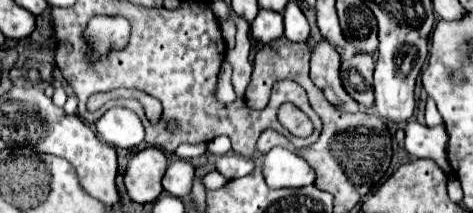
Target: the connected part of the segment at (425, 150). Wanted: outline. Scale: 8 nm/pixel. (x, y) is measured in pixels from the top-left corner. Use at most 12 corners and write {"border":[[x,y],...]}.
{"border":[[416,120],[404,126],[406,152],[432,158],[450,174],[444,126],[428,128]]}

